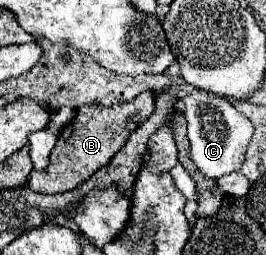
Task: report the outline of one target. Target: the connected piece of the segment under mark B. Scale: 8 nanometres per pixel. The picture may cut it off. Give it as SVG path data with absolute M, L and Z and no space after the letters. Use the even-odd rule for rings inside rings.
M142 93L130 103L118 103L112 107L104 105L84 105L76 111L76 119L66 125L50 153L50 163L42 171L32 171L28 185L36 193L66 193L70 189L76 189L76 185L82 185L86 179L90 179L100 167L108 165L110 159L122 149L122 145L128 141L130 133L140 127L144 119L148 119L154 111L154 93ZM134 115L140 117L140 121L134 121Z

